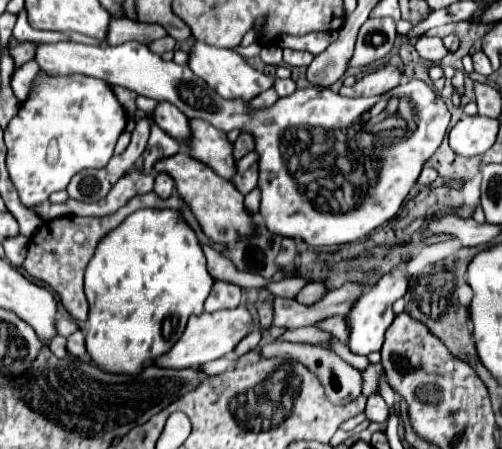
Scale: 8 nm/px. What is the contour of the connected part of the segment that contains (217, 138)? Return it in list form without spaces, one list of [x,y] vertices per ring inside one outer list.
[[[191,119],[191,143],[187,145],[187,151],[209,165],[217,175],[223,179],[235,177],[235,159],[233,159],[233,143],[227,139],[227,133],[221,133],[211,123],[201,119]]]

